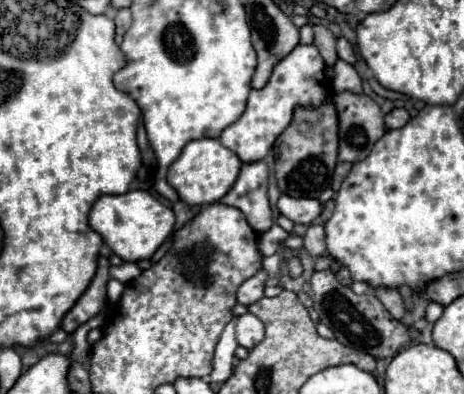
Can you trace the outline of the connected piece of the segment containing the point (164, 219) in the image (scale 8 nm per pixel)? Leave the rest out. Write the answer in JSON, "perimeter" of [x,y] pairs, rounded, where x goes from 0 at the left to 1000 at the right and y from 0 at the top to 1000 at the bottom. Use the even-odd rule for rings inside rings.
{"perimeter":[[[291,480],[265,495],[213,500],[196,530],[192,571],[222,602],[226,622],[235,622],[239,637],[265,662],[304,662],[325,657],[330,642],[347,627],[347,617],[373,591],[377,546],[369,525],[351,520],[321,485]]]}

